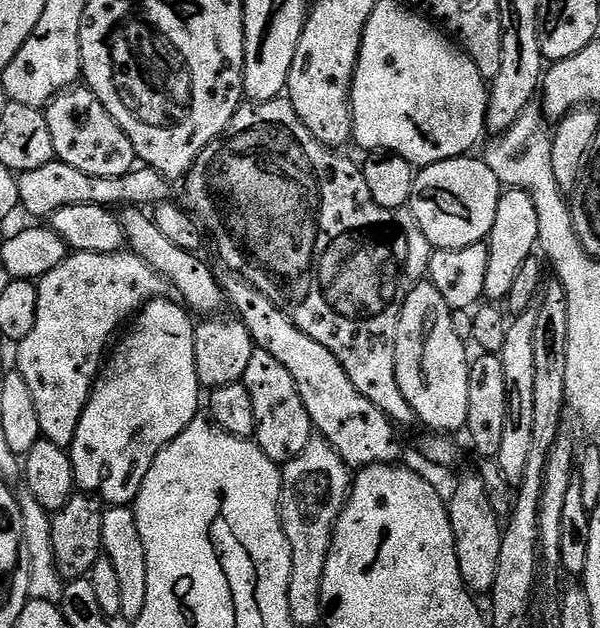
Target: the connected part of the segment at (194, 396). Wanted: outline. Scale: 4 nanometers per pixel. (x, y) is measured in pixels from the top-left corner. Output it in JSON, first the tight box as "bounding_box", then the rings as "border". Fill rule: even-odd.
{"bounding_box":[70,296,202,506],"border":[[[161,296],[153,298],[151,302],[145,302],[135,315],[134,321],[127,327],[127,330],[129,329],[128,335],[121,340],[120,347],[116,351],[114,351],[115,349],[111,351],[110,357],[106,362],[106,374],[108,370],[108,378],[101,377],[96,385],[93,386],[92,397],[89,398],[86,408],[82,412],[82,420],[78,420],[78,432],[74,436],[70,447],[72,467],[74,468],[74,476],[76,477],[75,485],[81,491],[93,496],[99,496],[105,503],[114,506],[128,506],[129,504],[135,503],[138,492],[142,488],[142,480],[146,476],[146,472],[150,472],[150,464],[154,464],[158,452],[162,452],[165,446],[169,446],[198,417],[202,410],[202,394],[200,398],[202,387],[198,380],[196,365],[194,364],[194,336],[196,335],[194,318],[179,301],[173,300],[173,302],[167,302],[166,299],[167,297]]]}

